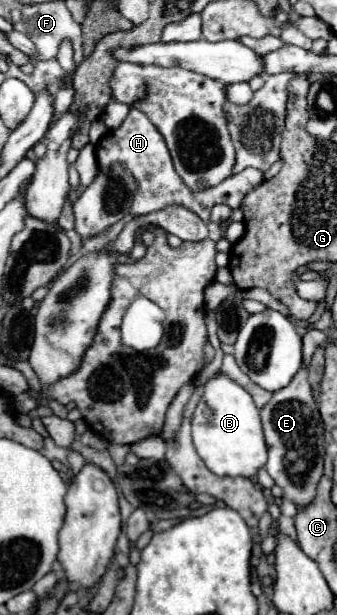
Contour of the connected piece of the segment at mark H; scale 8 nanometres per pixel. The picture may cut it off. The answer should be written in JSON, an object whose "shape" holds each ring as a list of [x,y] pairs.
{"shape":[[[131,107],[129,115],[125,117],[125,121],[117,129],[109,131],[97,143],[95,153],[97,153],[99,169],[109,169],[115,161],[119,161],[119,163],[127,165],[127,169],[139,181],[139,189],[137,189],[133,205],[131,205],[131,213],[133,215],[147,215],[147,213],[153,213],[157,209],[163,209],[165,205],[181,203],[187,209],[191,209],[193,213],[197,213],[203,221],[209,221],[209,211],[211,211],[213,205],[225,203],[231,209],[237,209],[241,205],[243,197],[263,181],[263,173],[261,171],[257,171],[257,169],[245,169],[245,171],[241,171],[237,175],[231,175],[227,181],[219,183],[217,187],[203,189],[203,191],[197,191],[197,193],[191,191],[191,189],[187,189],[187,185],[183,185],[181,177],[173,169],[171,155],[169,155],[169,149],[165,145],[163,135],[149,121],[149,117],[143,111],[135,109],[135,107]]]}

